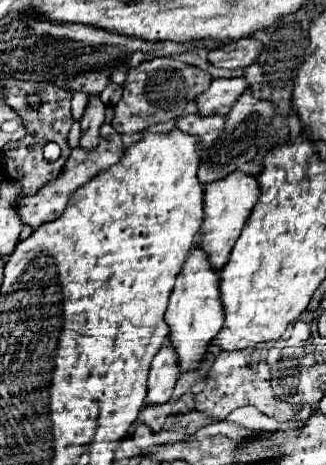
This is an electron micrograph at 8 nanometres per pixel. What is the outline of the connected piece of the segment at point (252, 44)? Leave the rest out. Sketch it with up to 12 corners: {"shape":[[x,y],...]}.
{"shape":[[240,38],[208,52],[218,68],[246,68],[262,50],[254,38]]}

